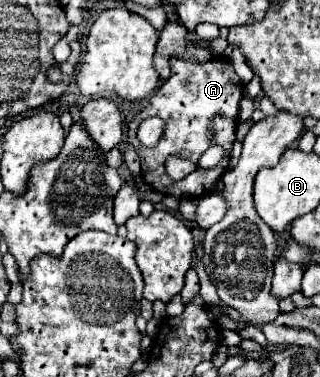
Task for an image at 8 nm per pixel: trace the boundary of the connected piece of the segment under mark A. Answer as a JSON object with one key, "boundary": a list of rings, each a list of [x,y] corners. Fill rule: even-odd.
{"boundary":[[[171,59],[171,77],[155,91],[155,95],[149,99],[149,105],[137,113],[135,121],[129,123],[129,139],[127,143],[135,147],[135,151],[141,157],[141,173],[145,183],[163,195],[173,195],[177,199],[189,197],[199,199],[213,191],[213,185],[219,181],[219,177],[225,173],[225,167],[229,165],[229,151],[235,141],[235,127],[237,127],[237,113],[239,113],[239,101],[243,97],[243,83],[235,75],[233,65],[225,59],[211,59],[207,63],[193,63],[183,59]],[[147,117],[161,117],[165,121],[165,135],[159,141],[157,147],[149,149],[139,145],[137,139],[137,127]],[[207,129],[213,129],[215,137],[207,139]],[[221,145],[225,149],[223,159],[213,169],[201,169],[197,167],[191,175],[187,175],[181,181],[171,181],[165,175],[165,159],[169,155],[191,159],[193,163],[199,163],[199,157],[211,147]]]}

